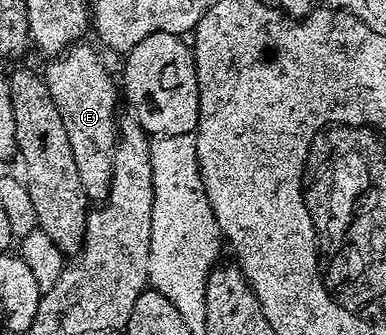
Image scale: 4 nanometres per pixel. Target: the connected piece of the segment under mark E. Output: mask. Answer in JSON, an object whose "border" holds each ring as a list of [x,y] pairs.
{"border":[[[84,45],[69,46],[65,53],[53,57],[49,61],[52,63],[42,70],[42,77],[46,88],[50,88],[54,108],[58,108],[58,116],[62,116],[62,128],[66,128],[66,136],[70,136],[70,148],[74,148],[74,160],[78,164],[78,176],[82,179],[82,188],[87,192],[89,199],[103,200],[108,197],[108,189],[112,183],[112,165],[118,133],[118,117],[116,118],[118,82],[117,79],[116,82],[112,79],[112,74],[104,67],[103,60],[90,47]]]}

